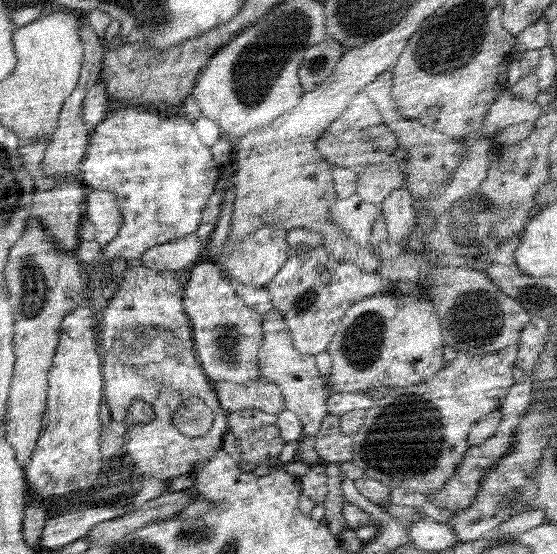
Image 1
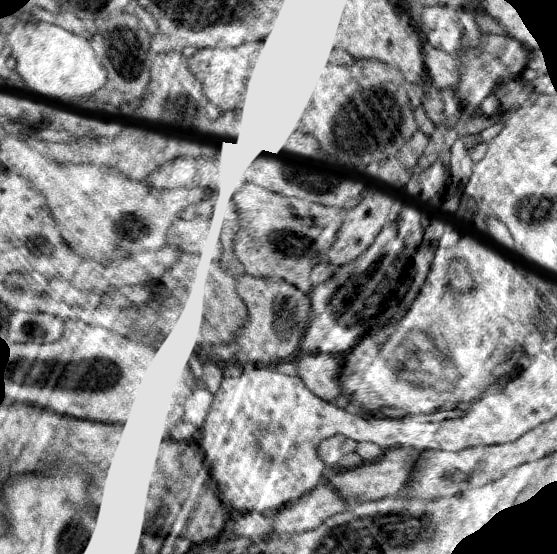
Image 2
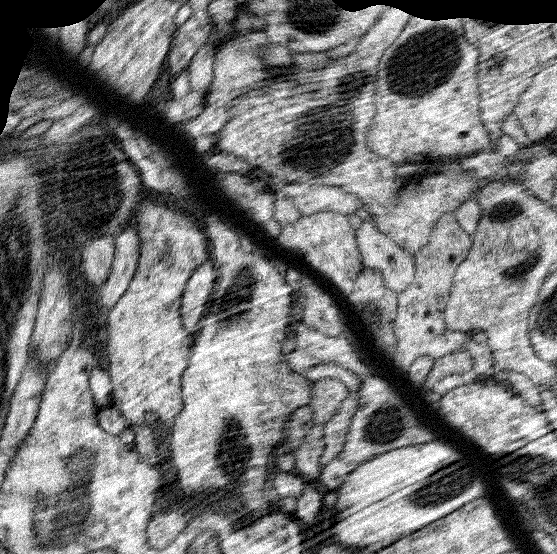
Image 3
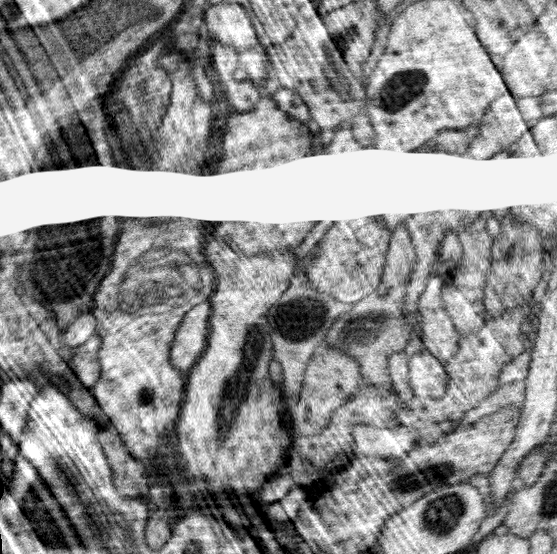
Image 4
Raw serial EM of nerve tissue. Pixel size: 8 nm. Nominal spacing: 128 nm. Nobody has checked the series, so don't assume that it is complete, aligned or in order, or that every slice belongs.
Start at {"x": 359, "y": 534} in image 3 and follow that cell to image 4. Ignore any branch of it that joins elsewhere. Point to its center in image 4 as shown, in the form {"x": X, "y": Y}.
{"x": 442, "y": 522}

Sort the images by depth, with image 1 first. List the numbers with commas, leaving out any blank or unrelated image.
1, 2, 3, 4

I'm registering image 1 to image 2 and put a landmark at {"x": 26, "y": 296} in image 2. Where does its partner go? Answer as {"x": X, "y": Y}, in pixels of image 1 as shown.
{"x": 359, "y": 69}

